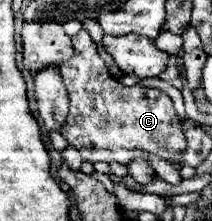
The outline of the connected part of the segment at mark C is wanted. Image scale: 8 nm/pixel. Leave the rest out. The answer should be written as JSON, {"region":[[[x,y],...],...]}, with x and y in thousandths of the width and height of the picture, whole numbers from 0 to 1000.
{"region":[[[382,136],[363,163],[344,163],[344,217],[344,271],[316,271],[278,299],[297,380],[335,452],[316,561],[288,579],[288,606],[335,661],[382,688],[392,724],[542,724],[561,742],[608,742],[637,715],[684,715],[684,697],[750,688],[769,670],[807,688],[873,679],[873,615],[844,525],[816,489],[807,443],[778,416],[675,398],[656,380],[599,398],[552,371],[514,335],[410,136]]]}

